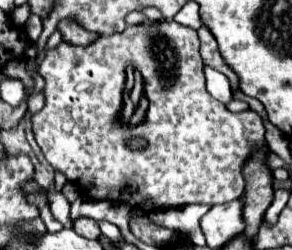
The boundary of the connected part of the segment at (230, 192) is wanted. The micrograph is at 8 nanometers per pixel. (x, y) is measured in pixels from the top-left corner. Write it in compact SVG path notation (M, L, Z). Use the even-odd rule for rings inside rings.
M146 20L138 26L128 26L120 34L100 36L90 46L60 42L54 50L48 50L42 60L40 76L46 80L46 104L36 116L32 116L36 142L54 170L78 184L78 188L92 200L122 202L130 208L140 208L148 202L154 208L224 204L242 196L242 166L252 146L266 144L262 120L254 110L234 114L210 96L206 90L204 60L200 56L200 40L196 30L174 20ZM128 66L138 70L144 78L144 98L148 106L138 124L132 120L124 122L122 118ZM134 138L146 140L146 146L142 150L132 150L128 140Z

